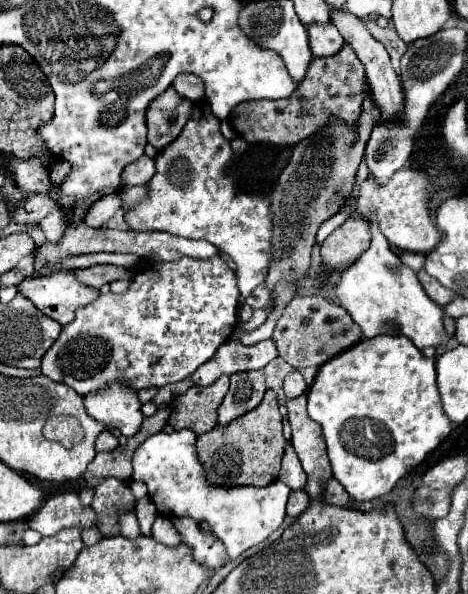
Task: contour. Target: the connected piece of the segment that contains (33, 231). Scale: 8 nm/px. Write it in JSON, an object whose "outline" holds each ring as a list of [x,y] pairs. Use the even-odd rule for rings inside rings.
{"outline":[[[28,222],[28,224],[26,224],[26,232],[28,232],[28,236],[36,242],[36,246],[40,246],[40,244],[44,242],[44,232],[42,232],[42,228],[40,228],[40,222]]]}

